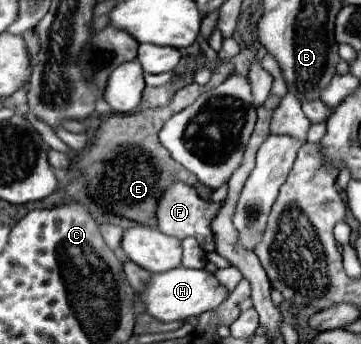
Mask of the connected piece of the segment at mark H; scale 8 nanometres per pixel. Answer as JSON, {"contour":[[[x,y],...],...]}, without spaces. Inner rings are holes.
{"contour":[[[177,267],[167,273],[153,273],[151,279],[147,281],[147,287],[143,289],[143,293],[139,293],[139,299],[145,305],[145,313],[149,313],[155,319],[161,319],[163,323],[183,321],[193,315],[197,317],[205,311],[219,307],[227,297],[229,297],[227,289],[223,285],[219,285],[219,281],[209,271],[187,269],[187,267]]]}

